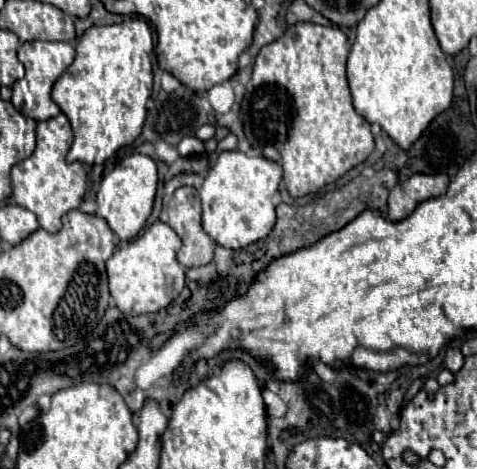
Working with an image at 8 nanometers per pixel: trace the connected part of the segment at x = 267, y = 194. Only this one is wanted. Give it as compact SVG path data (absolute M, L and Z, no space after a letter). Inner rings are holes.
M239 150L221 152L209 170L199 194L203 202L203 230L231 250L263 240L275 224L273 194L279 190L283 168L269 158L251 158Z

